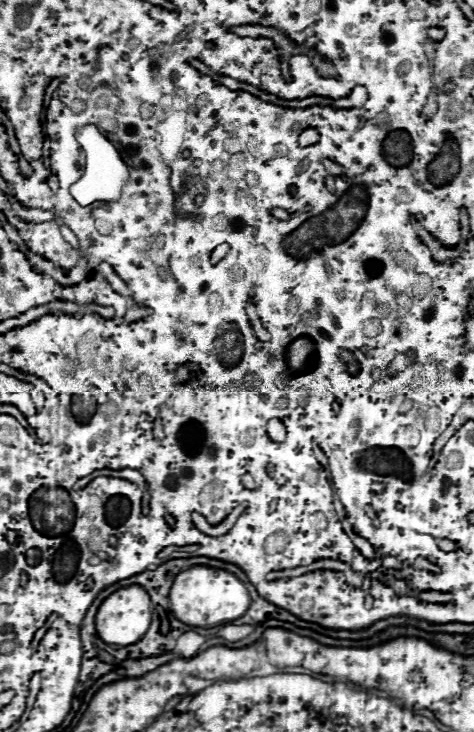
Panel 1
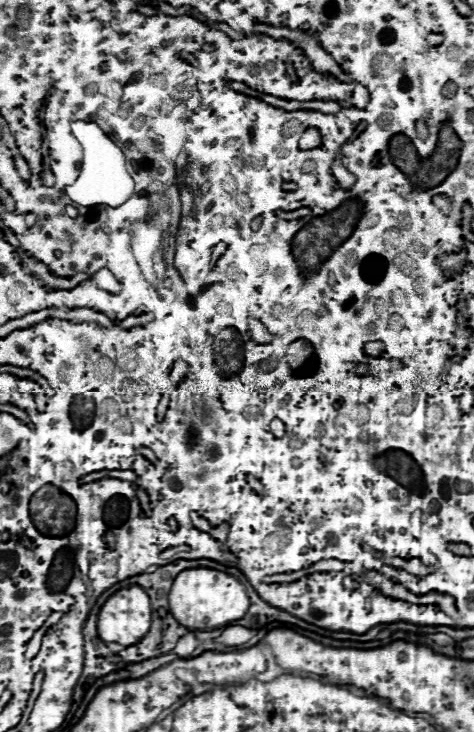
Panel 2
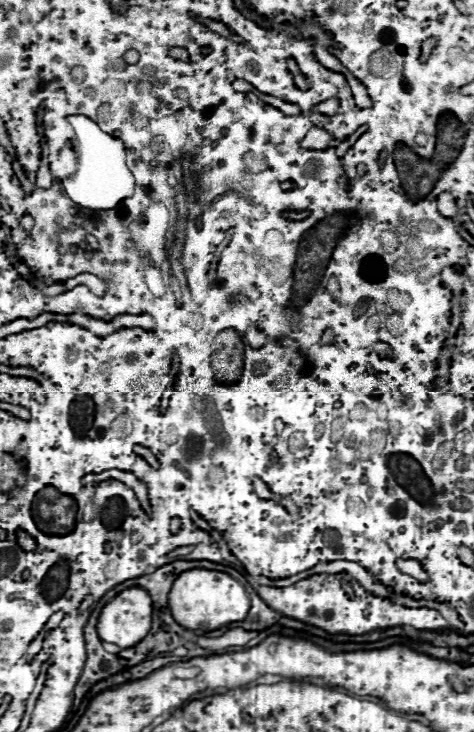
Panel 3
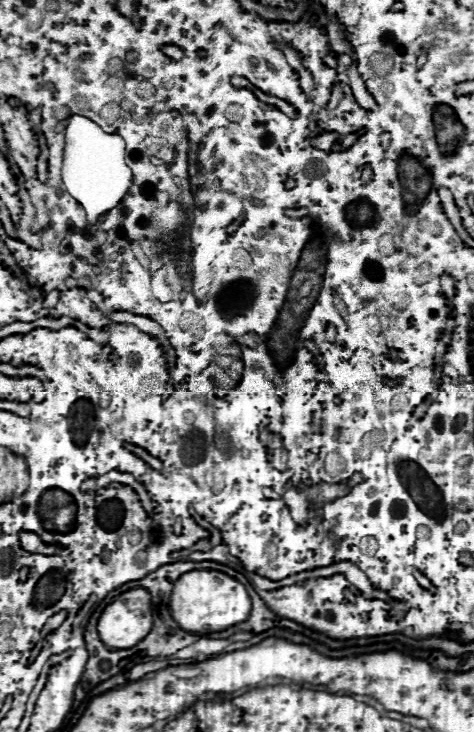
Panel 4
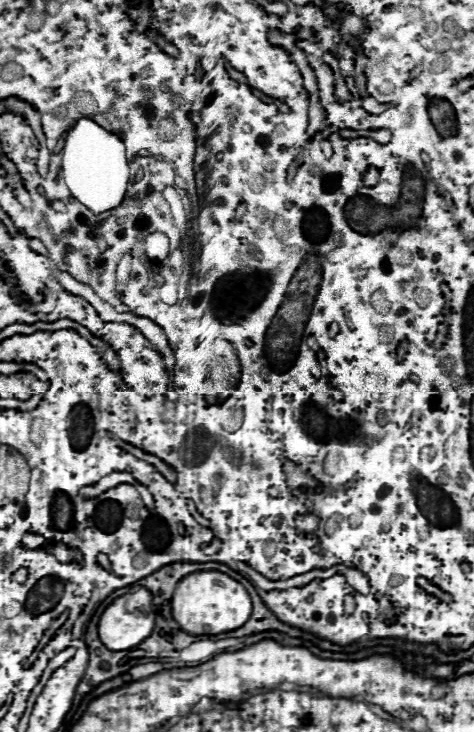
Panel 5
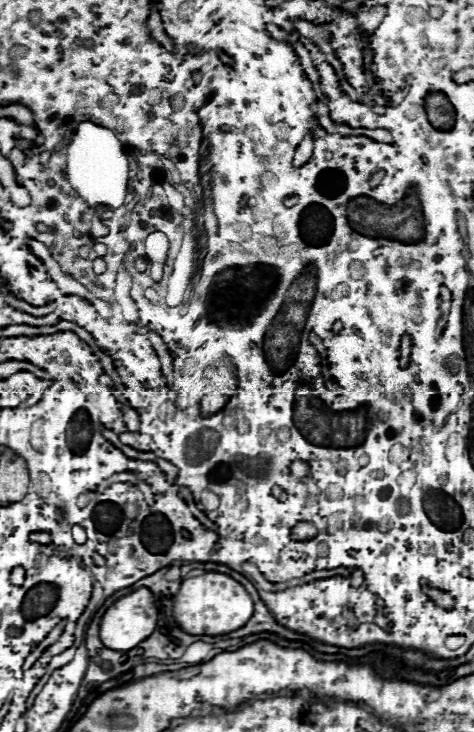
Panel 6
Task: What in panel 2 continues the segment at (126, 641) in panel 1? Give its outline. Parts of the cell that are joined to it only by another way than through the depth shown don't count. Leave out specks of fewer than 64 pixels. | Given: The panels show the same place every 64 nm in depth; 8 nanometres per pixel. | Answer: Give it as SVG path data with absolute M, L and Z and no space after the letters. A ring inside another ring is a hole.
M140 586L116 592L98 614L98 636L104 642L132 646L150 630L150 598Z

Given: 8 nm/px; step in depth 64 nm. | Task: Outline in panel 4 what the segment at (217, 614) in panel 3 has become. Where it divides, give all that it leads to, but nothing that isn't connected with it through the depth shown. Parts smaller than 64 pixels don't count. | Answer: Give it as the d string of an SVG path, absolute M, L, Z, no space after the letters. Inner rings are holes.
M192 570L182 574L172 590L170 596L170 612L172 618L180 624L182 630L186 632L196 632L196 634L210 634L210 632L222 632L228 630L248 618L252 604L250 596L238 580L224 572L208 572L208 570Z

